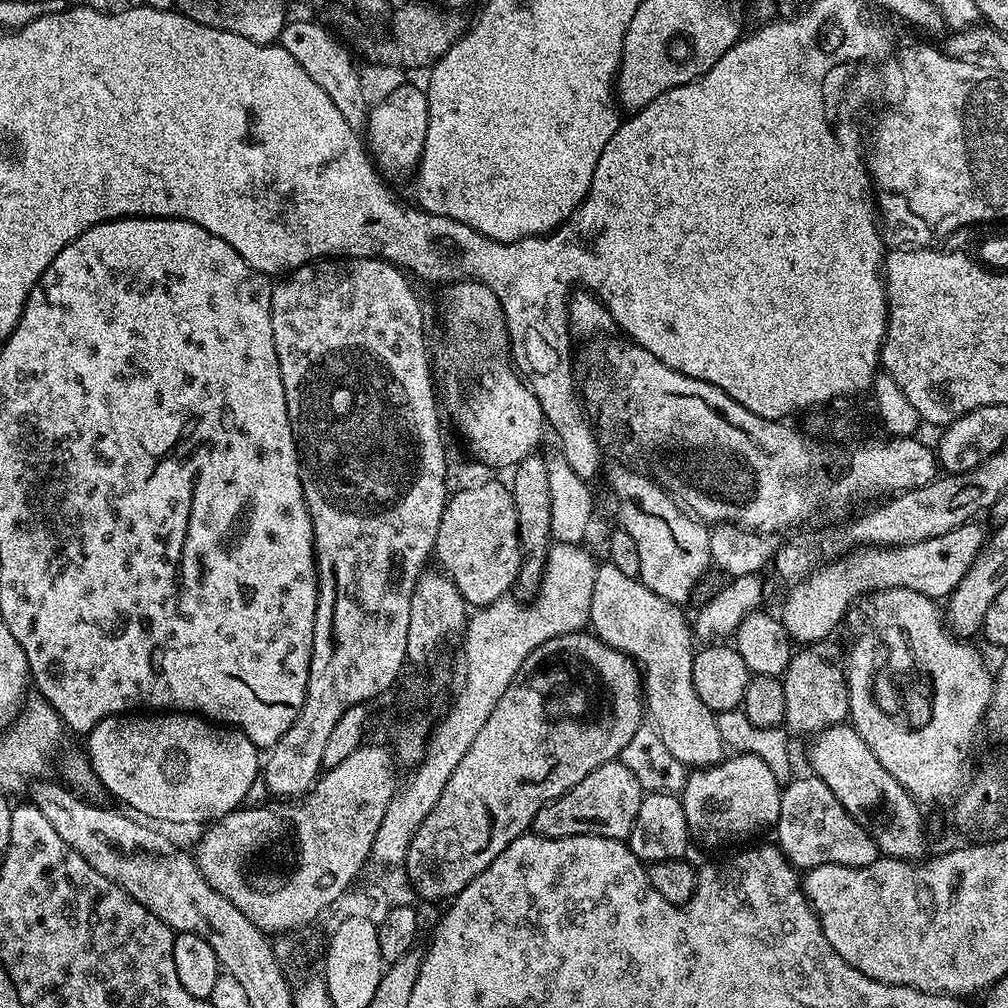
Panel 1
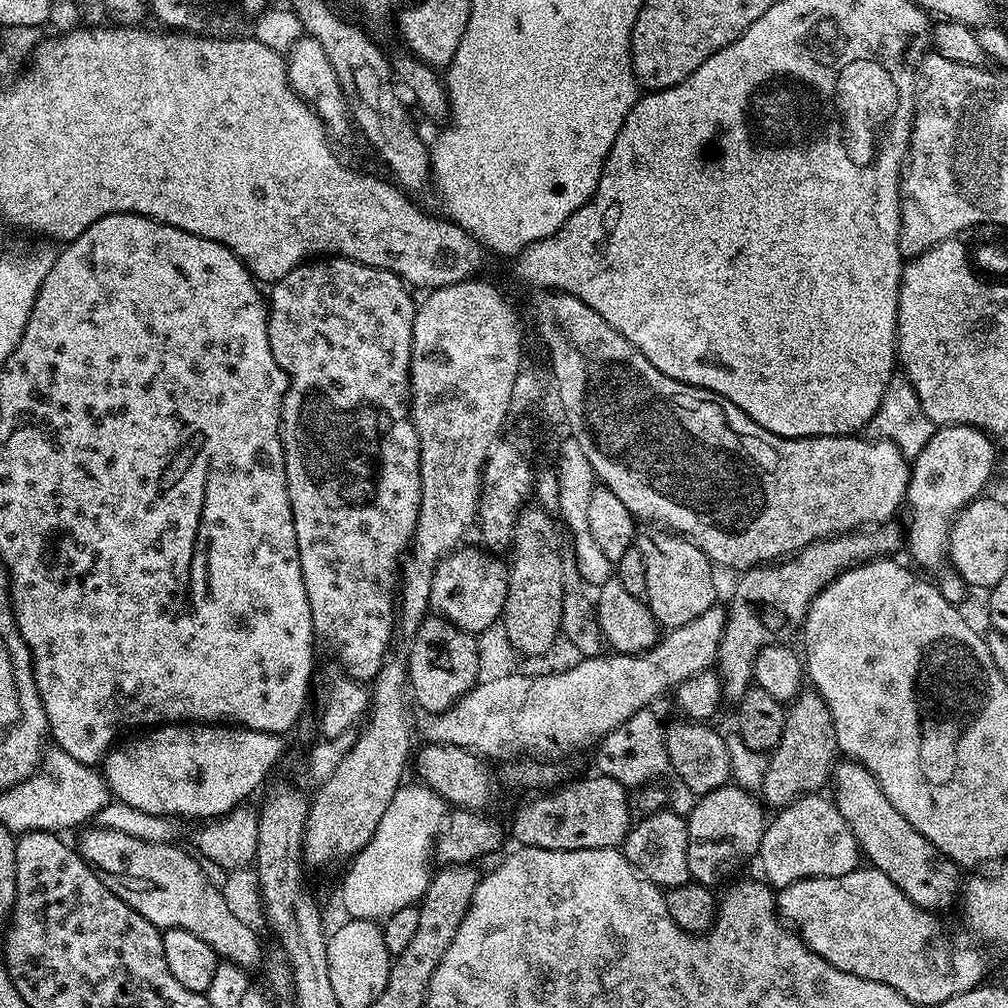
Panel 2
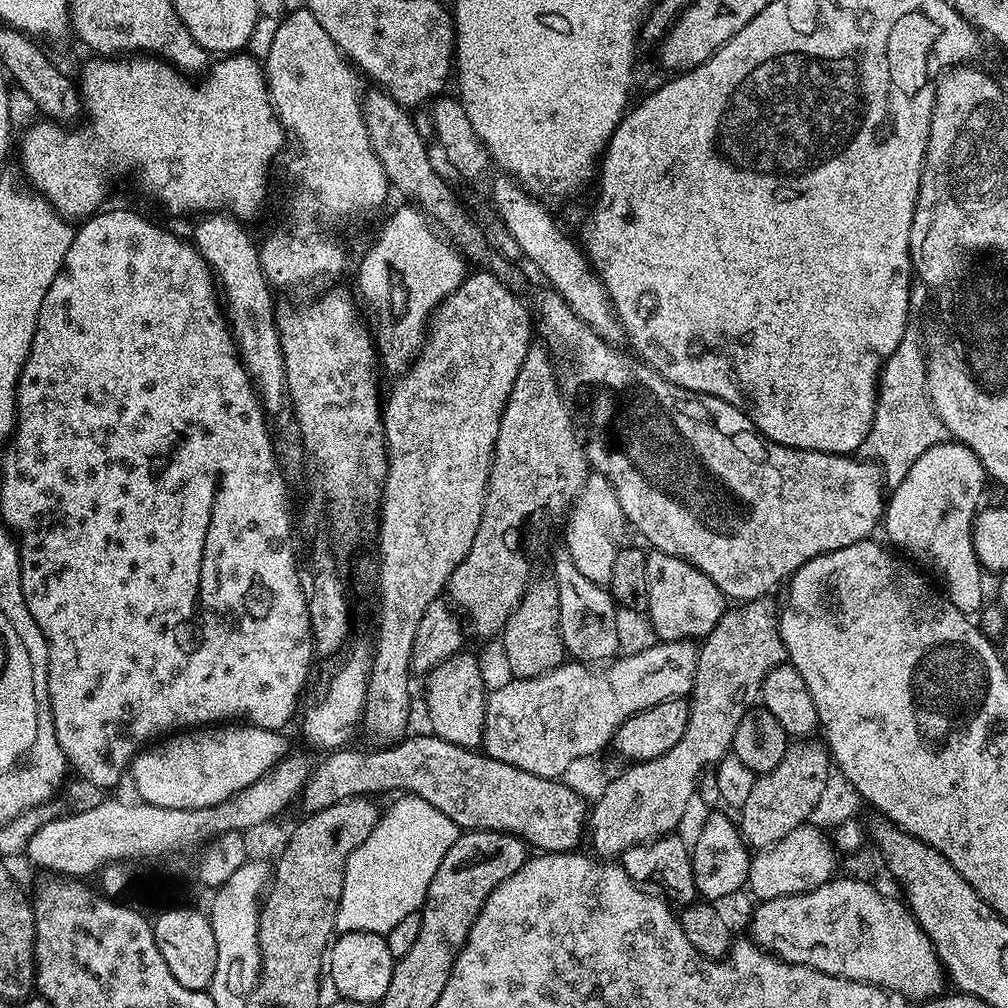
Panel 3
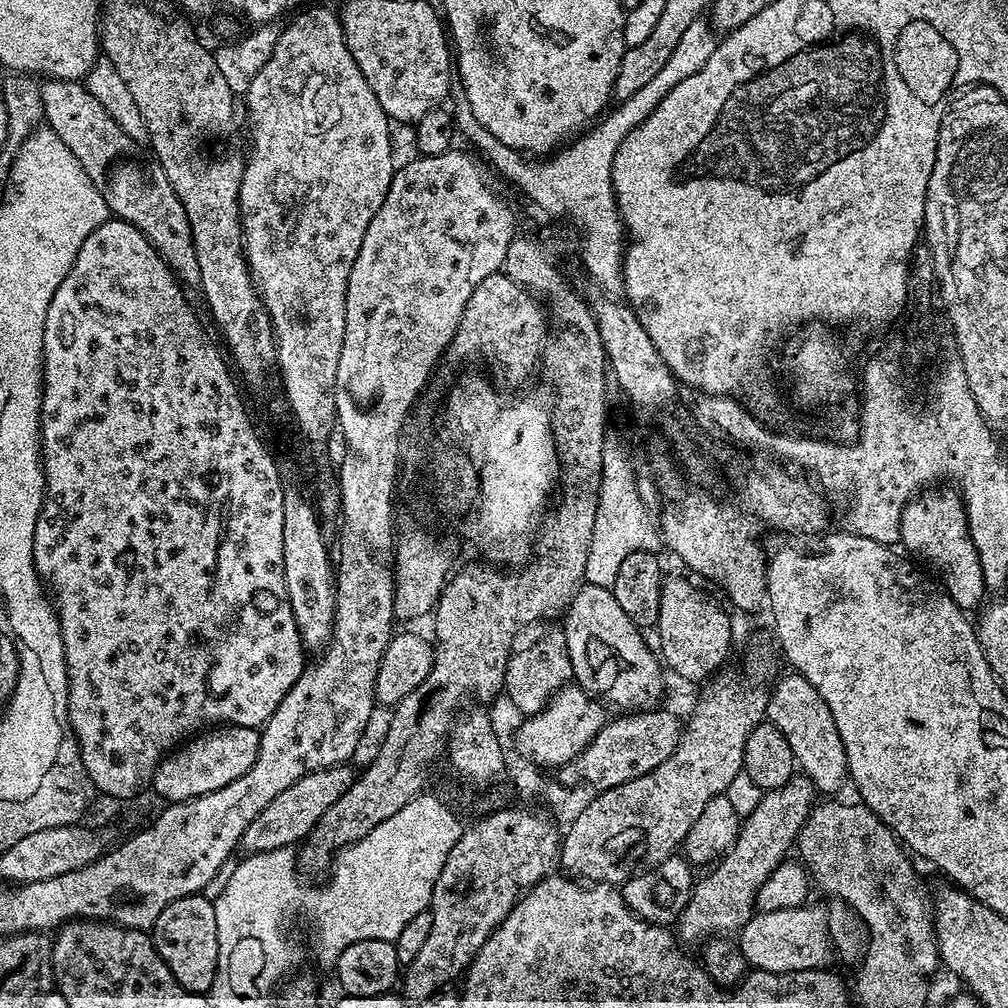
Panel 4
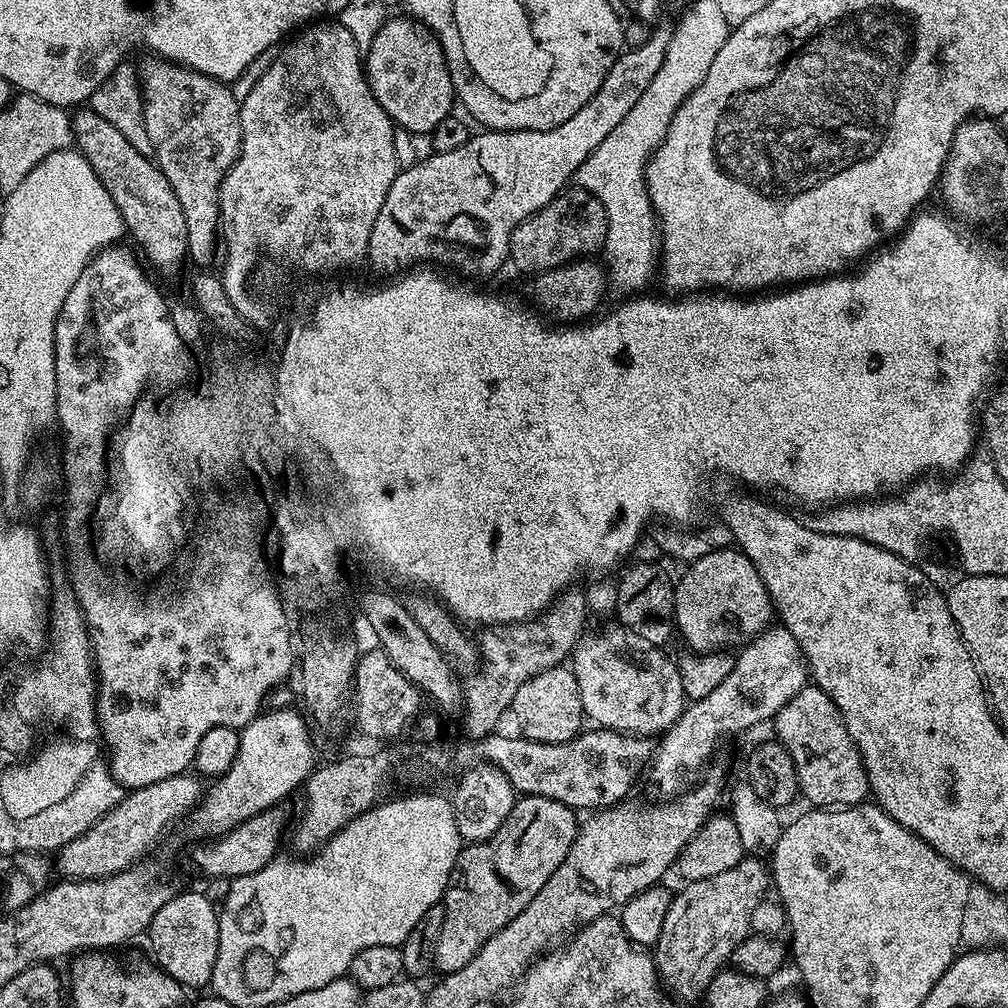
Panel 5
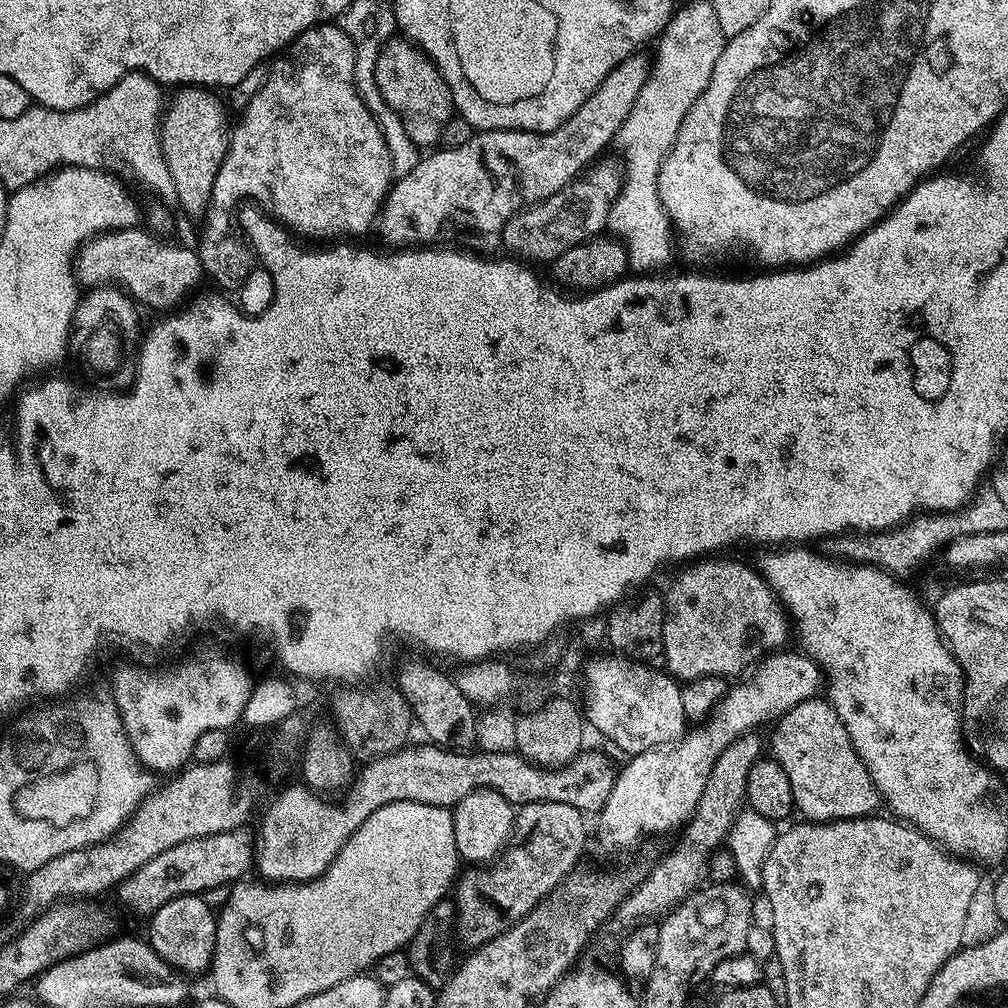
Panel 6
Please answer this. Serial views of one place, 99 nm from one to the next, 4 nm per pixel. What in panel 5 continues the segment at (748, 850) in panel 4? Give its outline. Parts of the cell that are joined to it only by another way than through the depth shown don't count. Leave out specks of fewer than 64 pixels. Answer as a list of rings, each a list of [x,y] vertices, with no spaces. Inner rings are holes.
[[[745,858],[733,869],[713,877],[704,877],[700,881],[687,882],[683,887],[680,893],[677,891],[672,897],[670,910],[666,910],[666,922],[662,922],[662,934],[654,946],[656,972],[660,975],[663,987],[677,1001],[692,1000],[699,992],[701,995],[716,973],[731,961],[734,949],[748,939],[752,926],[750,914],[754,914],[754,906],[765,899],[767,892],[764,891],[770,888],[770,868],[765,861],[763,864],[760,860]]]

